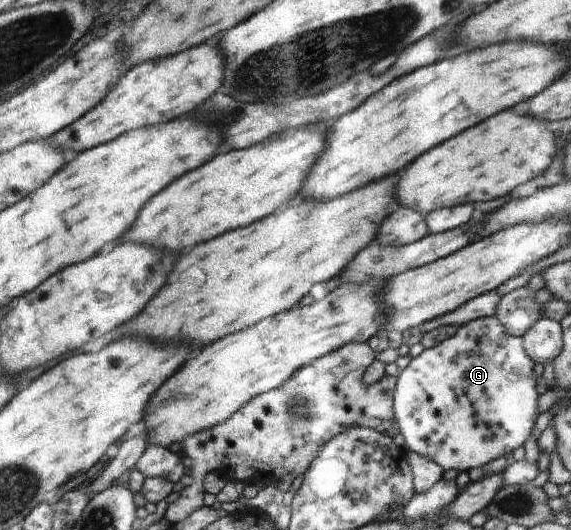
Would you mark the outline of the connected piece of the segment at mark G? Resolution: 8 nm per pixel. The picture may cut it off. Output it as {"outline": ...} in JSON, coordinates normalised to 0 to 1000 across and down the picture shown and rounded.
{"outline":[[[867,596],[846,598],[816,609],[792,636],[779,640],[758,657],[744,658],[741,666],[720,677],[716,689],[706,700],[702,698],[688,749],[690,791],[695,794],[695,802],[699,802],[701,821],[708,826],[711,849],[722,849],[741,862],[751,864],[769,881],[774,881],[778,889],[792,885],[806,892],[844,881],[856,870],[877,862],[877,858],[895,860],[897,851],[914,843],[928,825],[942,791],[940,762],[949,736],[947,717],[937,709],[937,689],[923,672],[923,666],[919,666],[919,658],[916,658],[912,634],[888,630],[881,613],[874,609]]]}

